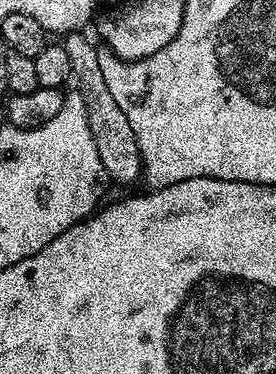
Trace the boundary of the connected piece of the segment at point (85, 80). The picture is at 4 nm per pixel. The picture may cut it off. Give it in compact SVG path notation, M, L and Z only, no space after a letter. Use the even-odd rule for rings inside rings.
M84 32L63 35L62 44L66 48L66 57L70 59L75 89L80 91L86 104L86 120L90 124L90 136L94 136L94 145L98 147L98 160L102 160L105 175L111 181L113 178L118 185L128 186L136 181L139 183L142 178L142 163L134 128L130 128L130 120L126 120L126 115L122 108L118 108L114 96L110 96L102 68L98 68L100 50L86 35Z

